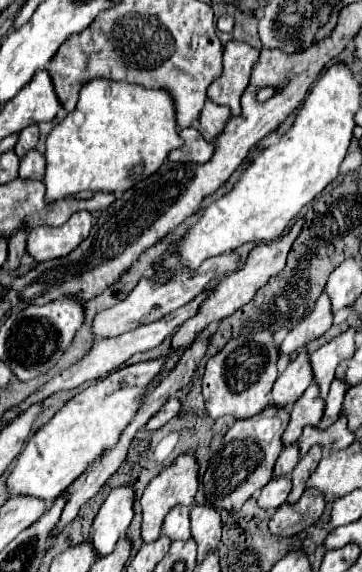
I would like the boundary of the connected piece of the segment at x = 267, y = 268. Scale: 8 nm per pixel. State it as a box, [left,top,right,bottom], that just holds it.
[173,219,303,349]

